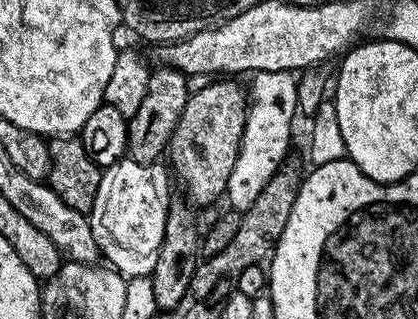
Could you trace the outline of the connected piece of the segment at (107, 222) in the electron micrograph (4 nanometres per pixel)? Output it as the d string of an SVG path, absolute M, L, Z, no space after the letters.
M127 155L102 169L96 203L92 203L88 214L99 254L103 258L107 257L110 260L107 262L127 279L149 277L153 274L156 259L164 243L172 204L172 177L167 166L151 163L149 160L133 161L132 157Z

